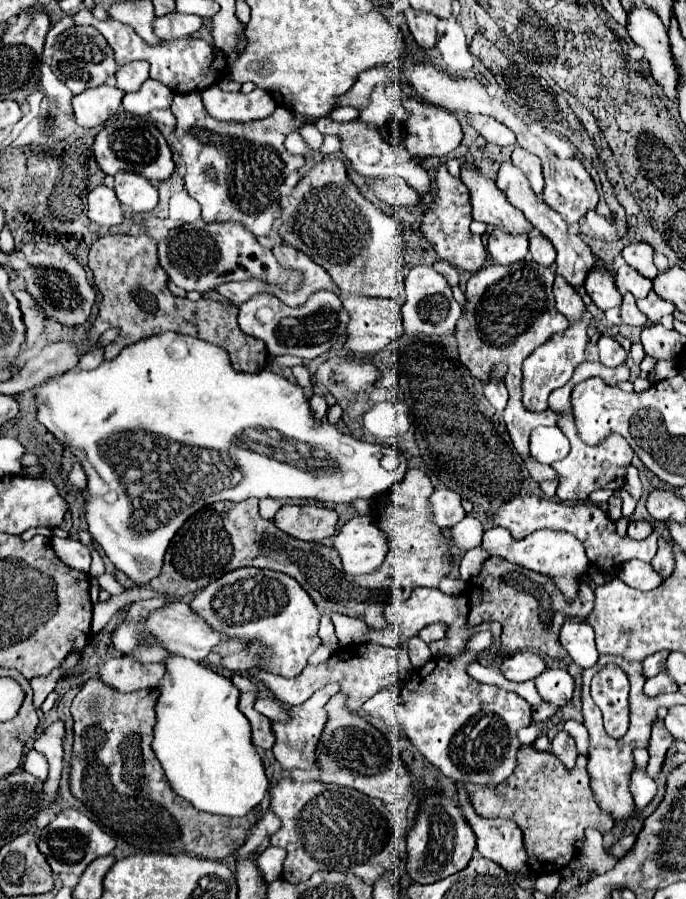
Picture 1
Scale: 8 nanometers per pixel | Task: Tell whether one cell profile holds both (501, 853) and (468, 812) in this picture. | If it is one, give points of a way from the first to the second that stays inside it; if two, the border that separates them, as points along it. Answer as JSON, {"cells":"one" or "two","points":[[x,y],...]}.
{"cells":"one","points":[[488,833]]}

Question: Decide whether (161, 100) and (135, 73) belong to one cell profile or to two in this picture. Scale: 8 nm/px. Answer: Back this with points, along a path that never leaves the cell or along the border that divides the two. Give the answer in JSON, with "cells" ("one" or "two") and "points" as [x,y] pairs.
{"cells":"two","points":[[126,93],[137,91],[139,88],[141,88],[143,82],[145,82],[145,80],[148,80],[150,77]]}

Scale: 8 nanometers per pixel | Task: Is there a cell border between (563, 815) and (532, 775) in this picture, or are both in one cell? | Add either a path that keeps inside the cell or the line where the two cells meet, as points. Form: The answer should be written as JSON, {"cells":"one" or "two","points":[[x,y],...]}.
{"cells":"one","points":[[541,781]]}

